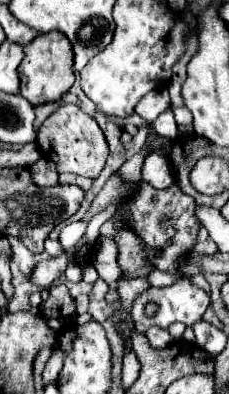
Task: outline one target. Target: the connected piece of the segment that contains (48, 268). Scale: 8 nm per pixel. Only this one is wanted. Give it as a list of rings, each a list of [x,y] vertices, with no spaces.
[[[66,255],[58,257],[58,259],[52,257],[50,261],[44,261],[44,263],[40,263],[40,265],[34,269],[34,273],[32,273],[32,281],[40,283],[40,285],[48,285],[48,283],[52,283],[56,277],[60,277],[60,275],[64,273],[66,265],[68,265]]]

